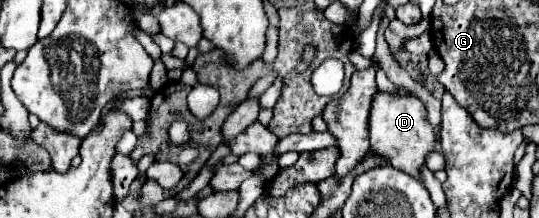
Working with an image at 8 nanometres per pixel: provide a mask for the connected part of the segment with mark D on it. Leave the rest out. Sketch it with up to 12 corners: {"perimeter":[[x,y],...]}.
{"perimeter":[[378,91],[370,151],[422,183],[436,133],[414,95]]}

